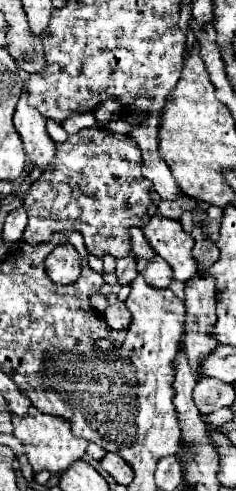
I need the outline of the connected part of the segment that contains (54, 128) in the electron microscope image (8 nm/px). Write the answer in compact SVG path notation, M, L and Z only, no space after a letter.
M47 121L47 133L49 133L49 137L55 141L55 143L59 143L59 141L65 141L67 139L67 133L65 133L65 129L61 127L61 123L57 123L57 121Z

